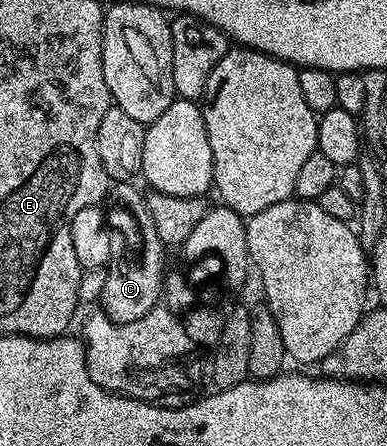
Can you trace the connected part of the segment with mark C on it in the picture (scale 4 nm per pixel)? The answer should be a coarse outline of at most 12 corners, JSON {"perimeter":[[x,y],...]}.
{"perimeter":[[141,195],[130,212],[142,227],[138,260],[115,255],[101,311],[118,324],[159,307],[166,260]]}

